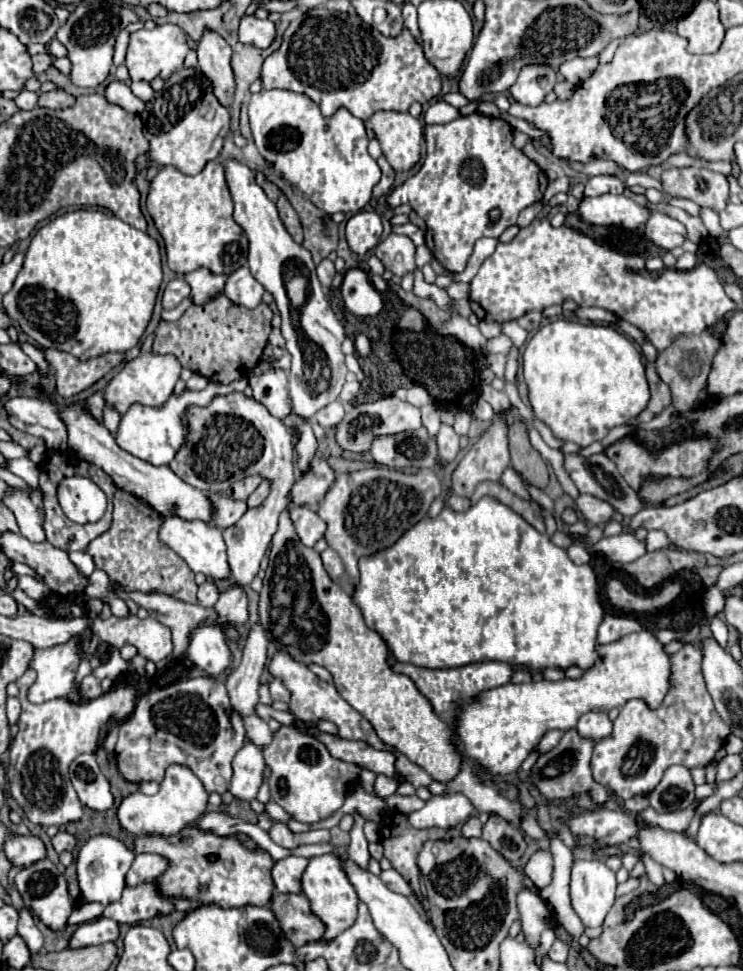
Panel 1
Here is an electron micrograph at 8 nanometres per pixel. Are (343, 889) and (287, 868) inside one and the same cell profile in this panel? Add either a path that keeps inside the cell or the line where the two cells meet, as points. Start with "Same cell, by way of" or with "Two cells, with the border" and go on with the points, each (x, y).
Two cells, with the border (302, 893), (301, 878), (303, 877), (304, 869), (307, 869), (307, 866), (309, 865), (309, 859)

